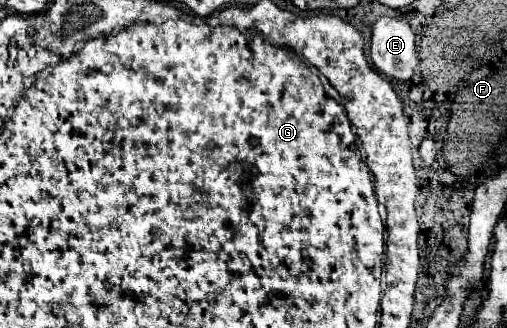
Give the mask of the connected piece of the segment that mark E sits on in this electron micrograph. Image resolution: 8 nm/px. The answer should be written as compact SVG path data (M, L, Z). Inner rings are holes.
M378 18L372 26L370 58L390 78L410 80L418 66L418 38L402 18Z

